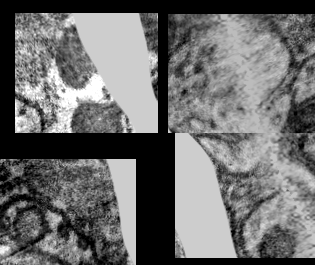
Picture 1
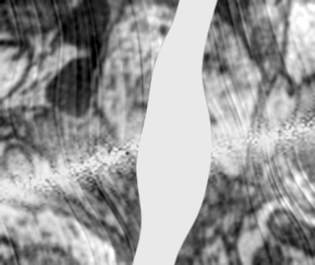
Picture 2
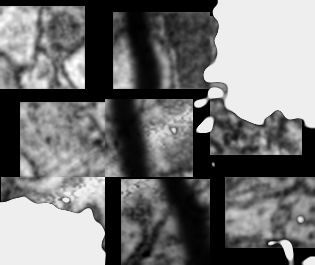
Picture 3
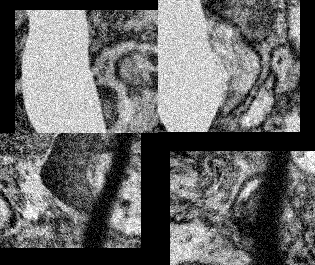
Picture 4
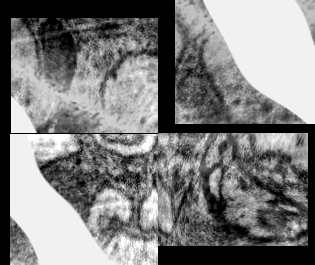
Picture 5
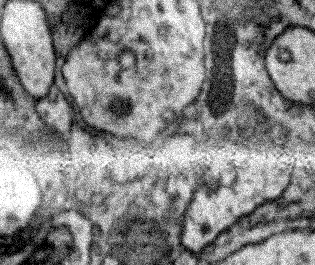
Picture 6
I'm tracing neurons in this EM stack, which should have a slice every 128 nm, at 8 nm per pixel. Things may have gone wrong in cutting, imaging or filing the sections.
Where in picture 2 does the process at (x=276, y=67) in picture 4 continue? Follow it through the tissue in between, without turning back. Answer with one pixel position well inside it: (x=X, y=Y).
(x=281, y=102)

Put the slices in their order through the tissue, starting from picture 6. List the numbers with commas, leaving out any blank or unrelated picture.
6, 5, 2, 1, 3, 4

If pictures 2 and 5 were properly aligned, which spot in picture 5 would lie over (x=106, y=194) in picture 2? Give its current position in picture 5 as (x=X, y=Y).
(x=197, y=168)

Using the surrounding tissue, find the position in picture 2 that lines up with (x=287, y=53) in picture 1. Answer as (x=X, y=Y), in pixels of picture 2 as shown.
(x=258, y=65)

